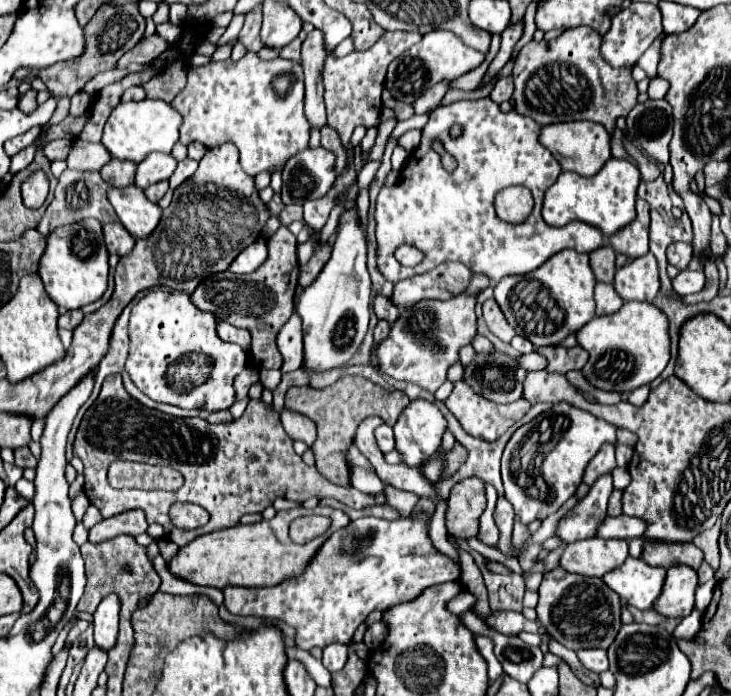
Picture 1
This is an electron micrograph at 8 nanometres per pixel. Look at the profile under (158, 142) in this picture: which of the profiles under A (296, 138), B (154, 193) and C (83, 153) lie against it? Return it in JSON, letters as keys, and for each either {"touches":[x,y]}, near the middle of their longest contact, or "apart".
{"A":{"touches":[181,121]},"B":"apart","C":{"touches":[107,149]}}

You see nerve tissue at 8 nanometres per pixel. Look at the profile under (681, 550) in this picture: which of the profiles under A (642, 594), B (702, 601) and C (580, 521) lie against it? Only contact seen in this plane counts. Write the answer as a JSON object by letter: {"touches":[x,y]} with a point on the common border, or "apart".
{"A":{"touches":[652,564]},"B":"apart","C":"apart"}

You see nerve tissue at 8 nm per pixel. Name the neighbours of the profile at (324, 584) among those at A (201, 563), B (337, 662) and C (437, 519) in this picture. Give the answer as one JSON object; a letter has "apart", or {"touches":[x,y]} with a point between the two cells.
{"A":{"touches":[284,580]},"B":{"touches":[336,642]},"C":{"touches":[438,548]}}

